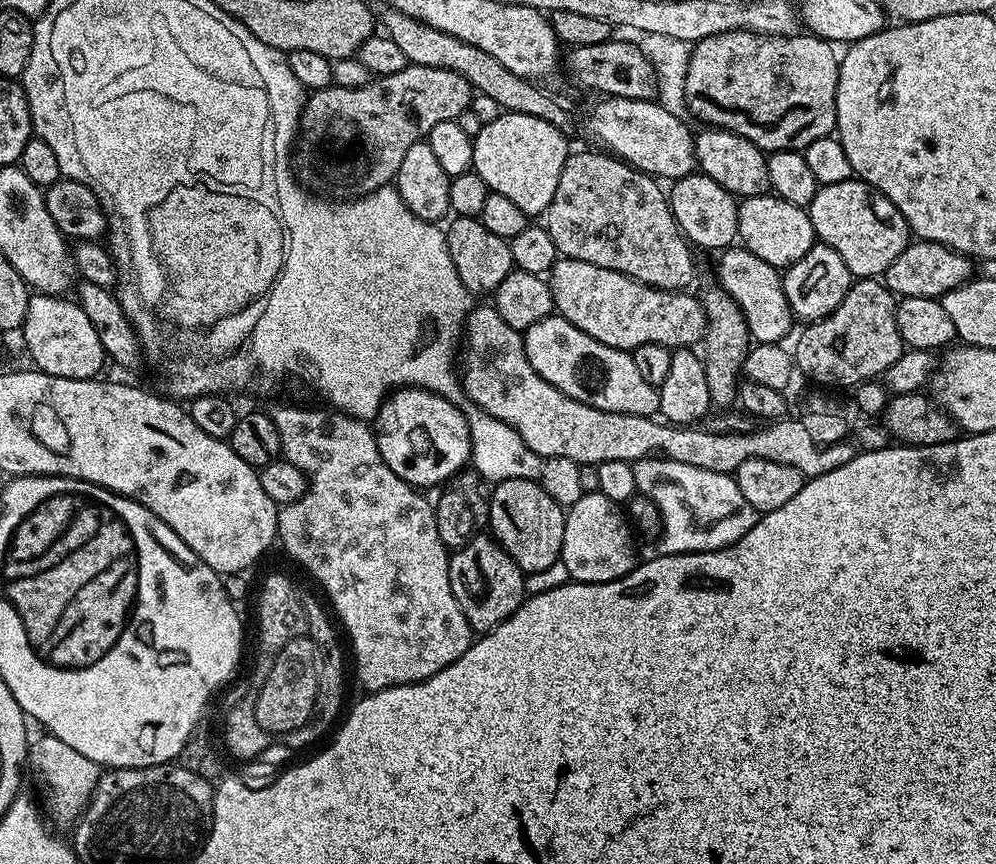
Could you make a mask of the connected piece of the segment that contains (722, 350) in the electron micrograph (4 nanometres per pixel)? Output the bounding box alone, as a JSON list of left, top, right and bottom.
[702,287,750,410]

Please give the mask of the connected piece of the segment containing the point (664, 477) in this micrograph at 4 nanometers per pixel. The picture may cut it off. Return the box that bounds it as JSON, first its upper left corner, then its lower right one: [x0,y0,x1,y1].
[632,458,758,556]

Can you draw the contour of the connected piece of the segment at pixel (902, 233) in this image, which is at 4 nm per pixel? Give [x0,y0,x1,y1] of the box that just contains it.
[806,178,910,278]

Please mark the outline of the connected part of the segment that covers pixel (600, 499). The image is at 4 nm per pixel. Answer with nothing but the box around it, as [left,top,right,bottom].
[561,493,638,584]

